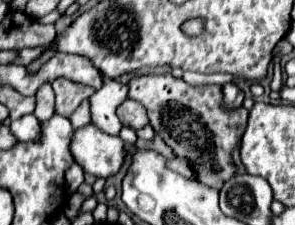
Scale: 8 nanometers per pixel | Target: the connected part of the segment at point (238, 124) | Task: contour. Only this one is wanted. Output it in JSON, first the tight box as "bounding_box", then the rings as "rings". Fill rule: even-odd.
{"bounding_box":[129,73,249,189],"rings":[[[169,73],[137,77],[129,83],[129,99],[135,99],[147,107],[155,133],[161,135],[161,139],[177,157],[185,157],[193,163],[197,181],[221,189],[225,179],[235,175],[231,149],[239,143],[249,113],[243,107],[235,111],[223,111],[219,85],[189,87],[183,79],[173,79]]]}

